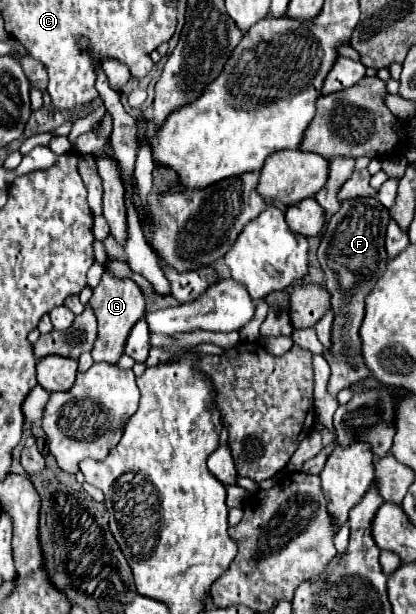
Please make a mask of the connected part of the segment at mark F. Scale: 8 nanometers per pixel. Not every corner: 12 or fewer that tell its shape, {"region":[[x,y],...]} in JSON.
{"region":[[348,198],[318,248],[332,294],[328,394],[370,376],[358,330],[390,214]]}

